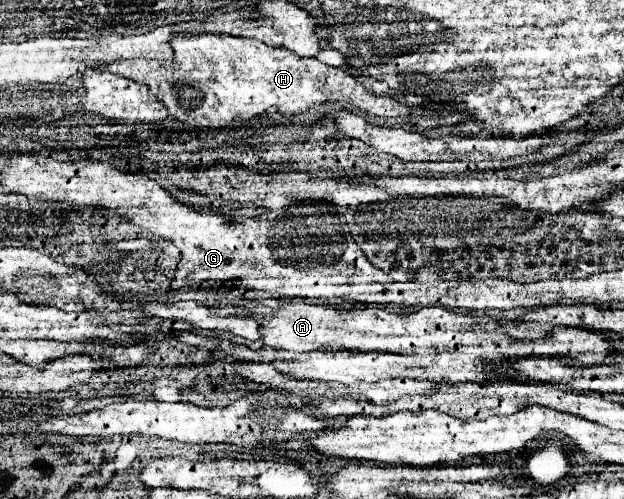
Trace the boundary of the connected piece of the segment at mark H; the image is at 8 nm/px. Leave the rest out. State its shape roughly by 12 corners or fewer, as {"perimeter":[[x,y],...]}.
{"perimeter":[[179,35],[175,61],[94,69],[211,129],[327,101],[403,117],[349,71],[257,39]]}

